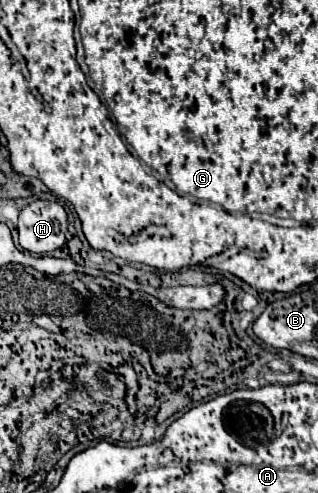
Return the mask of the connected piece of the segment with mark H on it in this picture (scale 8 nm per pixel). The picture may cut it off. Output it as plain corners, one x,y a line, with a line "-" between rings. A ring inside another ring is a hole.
30,202
18,218
20,246
32,254
46,254
62,248
66,242
66,230
68,216
58,202

